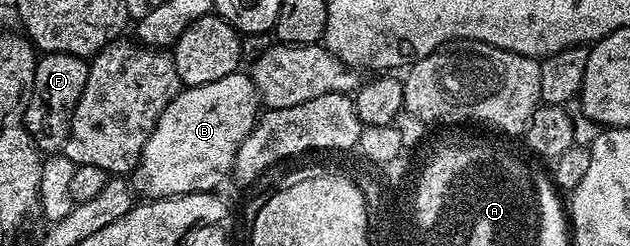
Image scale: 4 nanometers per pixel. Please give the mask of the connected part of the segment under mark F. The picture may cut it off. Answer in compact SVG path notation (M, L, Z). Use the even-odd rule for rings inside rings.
M46 53L38 60L35 67L35 87L25 112L25 126L32 133L33 142L42 154L53 155L64 150L65 140L69 137L69 124L79 103L79 95L83 95L83 87L87 87L88 74L89 61L84 57Z

